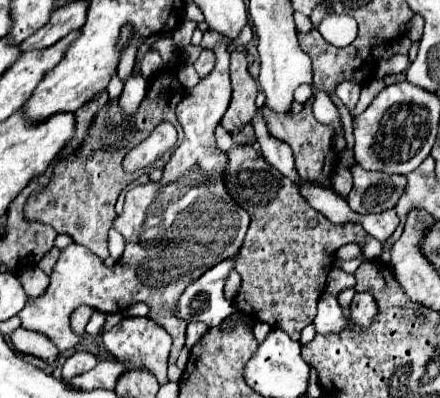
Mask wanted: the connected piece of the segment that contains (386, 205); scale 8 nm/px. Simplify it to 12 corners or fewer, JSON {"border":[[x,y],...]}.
{"border":[[356,161],[348,205],[360,215],[394,209],[404,175]]}

